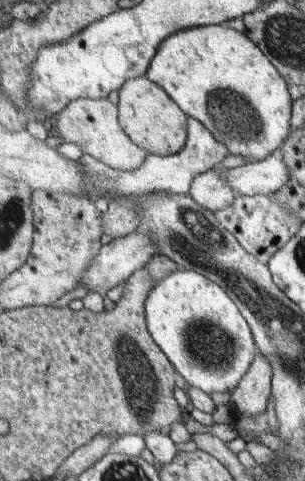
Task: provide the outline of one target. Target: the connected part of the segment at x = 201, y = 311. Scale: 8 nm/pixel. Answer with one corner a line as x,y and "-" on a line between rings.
182,268
160,280
148,298
146,318
152,338
172,362
175,370
187,382
186,384
200,388
208,395
233,393
259,353
259,346
252,333
252,328
232,296
220,284
216,284
208,276
204,276
196,270

